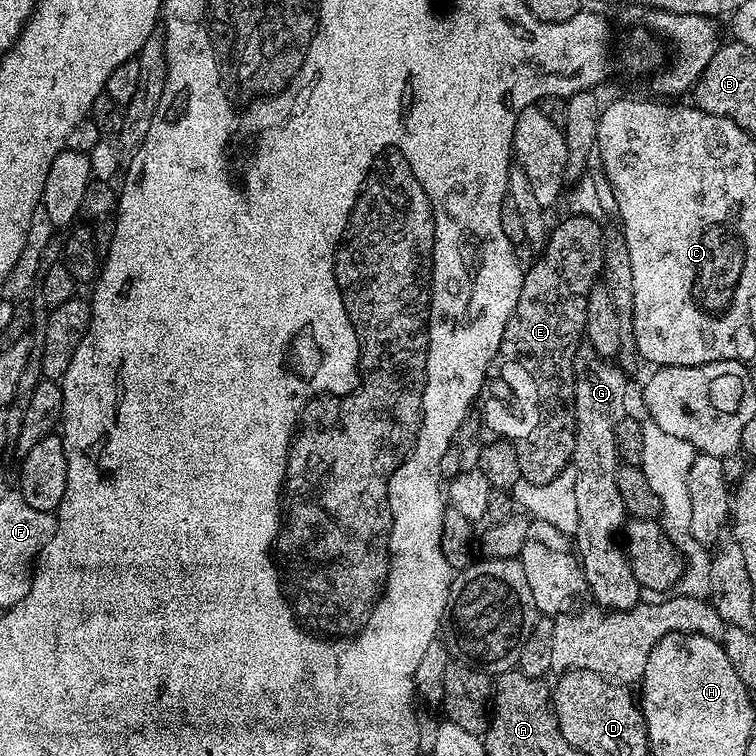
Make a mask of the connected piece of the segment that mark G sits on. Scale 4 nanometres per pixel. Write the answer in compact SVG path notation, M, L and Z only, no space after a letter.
M581 346L576 351L574 374L576 433L571 467L578 470L578 482L574 485L578 501L578 530L574 534L574 548L584 570L587 591L592 591L596 599L593 601L605 610L627 612L642 600L642 589L634 578L634 570L628 565L627 551L618 539L626 523L626 513L622 494L618 494L622 461L616 449L616 431L618 422L622 422L622 418L630 412L628 380L616 362L599 356L589 346Z

